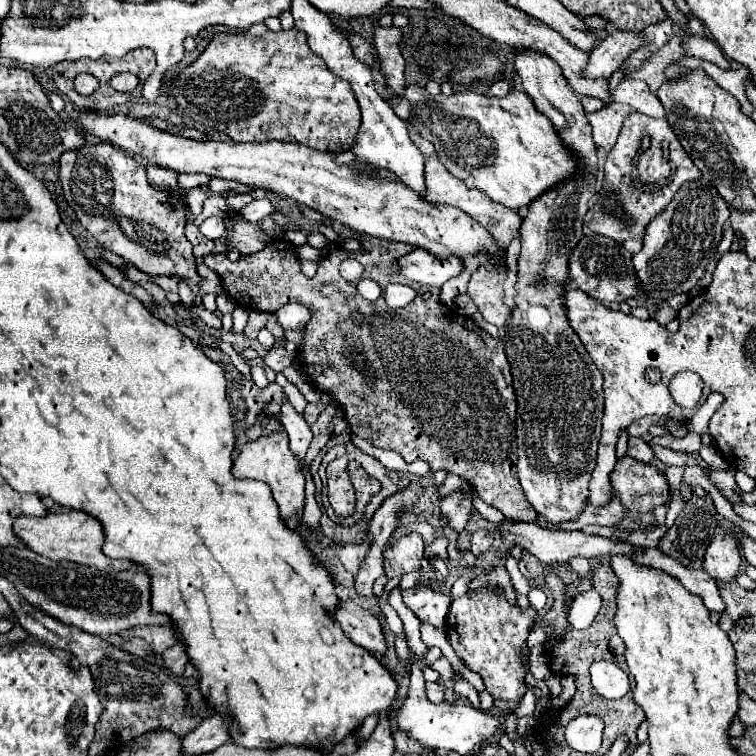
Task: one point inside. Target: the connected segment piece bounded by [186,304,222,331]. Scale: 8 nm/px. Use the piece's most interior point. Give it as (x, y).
(204, 315)

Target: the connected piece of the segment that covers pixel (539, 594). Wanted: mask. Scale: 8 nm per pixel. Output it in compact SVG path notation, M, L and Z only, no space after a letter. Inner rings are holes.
M532 587L532 589L528 591L528 599L530 599L530 605L532 605L536 611L540 611L540 609L546 605L546 595L544 595L544 591L538 589L538 587Z

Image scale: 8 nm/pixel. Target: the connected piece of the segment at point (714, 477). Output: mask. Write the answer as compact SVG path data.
M712 469L712 473L708 471L706 473L708 475L708 479L716 485L716 489L726 497L726 499L734 499L734 501L740 501L740 497L734 493L734 489L736 489L736 481L734 481L734 471L732 469L726 469L726 471L714 471Z

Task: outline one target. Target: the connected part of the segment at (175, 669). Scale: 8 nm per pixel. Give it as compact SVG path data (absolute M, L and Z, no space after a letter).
M176 643L172 649L162 653L162 663L170 671L170 675L174 675L174 677L180 677L184 673L186 663L188 663L188 657L186 657L184 649L186 647L182 643Z

